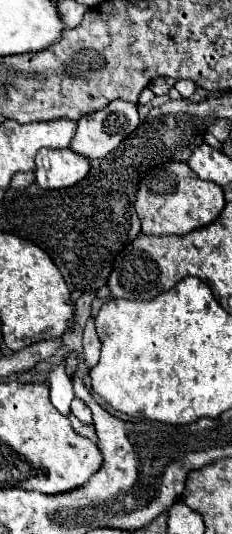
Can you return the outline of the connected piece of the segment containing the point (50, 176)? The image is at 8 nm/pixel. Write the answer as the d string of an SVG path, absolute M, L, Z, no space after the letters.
M41 148L35 156L35 182L45 190L69 188L83 180L89 172L89 160L73 154L73 150Z

